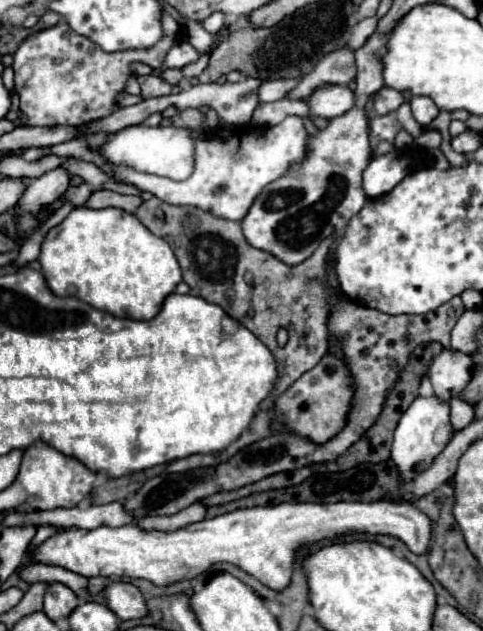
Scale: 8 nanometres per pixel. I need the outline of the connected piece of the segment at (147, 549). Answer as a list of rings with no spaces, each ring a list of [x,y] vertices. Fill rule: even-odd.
[[[386,499],[362,503],[362,501],[340,501],[332,505],[316,505],[316,503],[280,503],[274,507],[254,507],[254,509],[238,509],[234,513],[226,513],[214,519],[204,519],[192,523],[184,529],[172,533],[156,533],[156,531],[142,531],[136,525],[122,525],[122,527],[98,527],[92,531],[70,529],[52,535],[40,547],[34,549],[32,559],[38,563],[60,565],[84,577],[132,577],[132,579],[146,579],[156,587],[168,587],[180,583],[184,579],[196,579],[204,571],[208,571],[216,563],[232,563],[246,571],[248,575],[256,577],[260,583],[274,591],[282,591],[290,585],[292,569],[296,551],[304,545],[318,543],[322,539],[336,539],[348,533],[370,533],[370,535],[390,535],[400,539],[412,553],[424,555],[428,551],[432,521],[412,503],[392,503]]]

